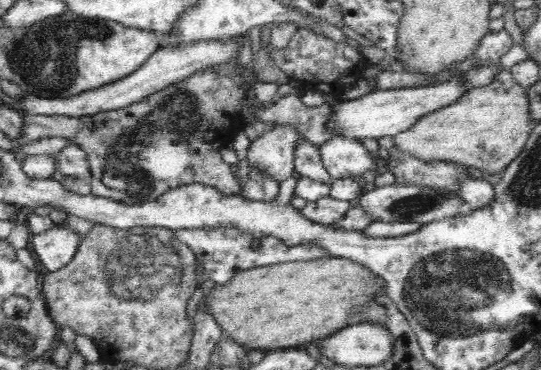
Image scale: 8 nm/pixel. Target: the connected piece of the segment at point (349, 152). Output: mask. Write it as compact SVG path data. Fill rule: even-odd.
M333 136L320 147L320 154L331 184L347 177L359 179L363 173L378 168L376 159L358 139Z

